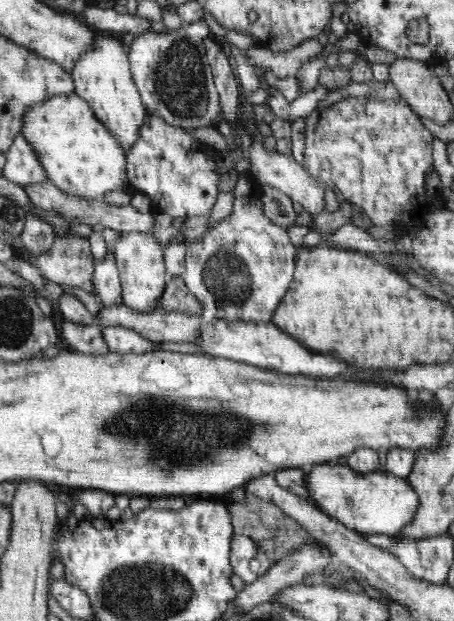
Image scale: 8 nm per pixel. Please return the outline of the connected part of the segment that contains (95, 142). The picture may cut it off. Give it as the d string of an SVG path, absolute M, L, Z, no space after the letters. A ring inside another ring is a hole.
M75 93L58 95L29 107L23 115L20 131L23 132L23 138L29 142L29 146L33 146L48 181L69 195L94 200L105 197L109 191L119 191L125 185L129 185L126 180L127 158L125 150L121 148L121 142L115 134L109 132L105 124L99 122L91 106Z

